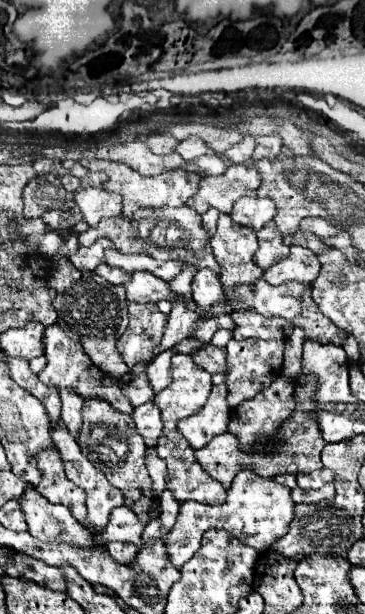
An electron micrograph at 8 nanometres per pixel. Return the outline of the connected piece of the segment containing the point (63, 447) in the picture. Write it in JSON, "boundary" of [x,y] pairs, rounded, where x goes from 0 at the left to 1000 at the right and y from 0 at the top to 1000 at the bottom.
{"boundary":[[[162,684],[162,691],[140,691],[140,713],[145,713],[151,730],[162,730],[162,736],[173,743],[173,752],[184,756],[184,762],[178,762],[184,779],[195,785],[216,788],[216,795],[227,795],[233,805],[238,805],[238,831],[244,831],[244,837],[238,837],[233,857],[238,860],[288,860],[293,857],[293,840],[304,840],[310,827],[342,821],[337,801],[326,801],[326,795],[315,795],[288,775],[277,775],[277,769],[266,769],[255,762],[255,756],[244,756],[244,749],[216,736],[216,726],[211,726],[205,713],[184,704],[184,697],[173,697],[167,684]]]}

